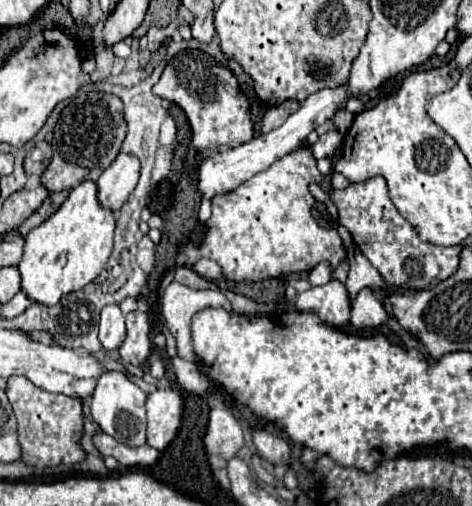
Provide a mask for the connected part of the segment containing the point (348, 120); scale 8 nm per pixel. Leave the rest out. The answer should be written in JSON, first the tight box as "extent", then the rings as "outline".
{"extent":[332,108,354,134],"outline":[[[342,108],[342,110],[336,112],[336,116],[334,116],[332,120],[334,120],[338,132],[340,132],[340,134],[346,134],[346,130],[350,128],[350,124],[354,122],[354,114],[350,114],[346,108]]]}

